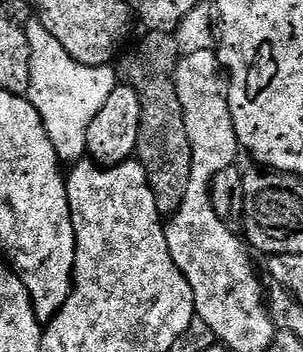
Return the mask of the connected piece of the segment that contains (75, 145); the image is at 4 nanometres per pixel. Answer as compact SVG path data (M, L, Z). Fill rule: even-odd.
M37 20L28 23L26 33L30 44L30 84L26 97L34 104L38 116L42 116L46 136L50 136L50 144L54 144L54 152L59 156L61 163L75 164L85 161L88 153L86 128L90 128L90 120L98 116L102 104L106 104L110 92L117 86L117 71L111 65L87 67L86 64L80 64Z

